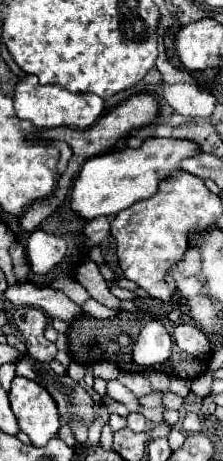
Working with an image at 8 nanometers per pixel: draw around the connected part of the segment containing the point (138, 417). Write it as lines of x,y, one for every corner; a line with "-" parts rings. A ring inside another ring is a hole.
129,413
127,415
127,427
133,431
145,431
147,429
147,419
141,413

